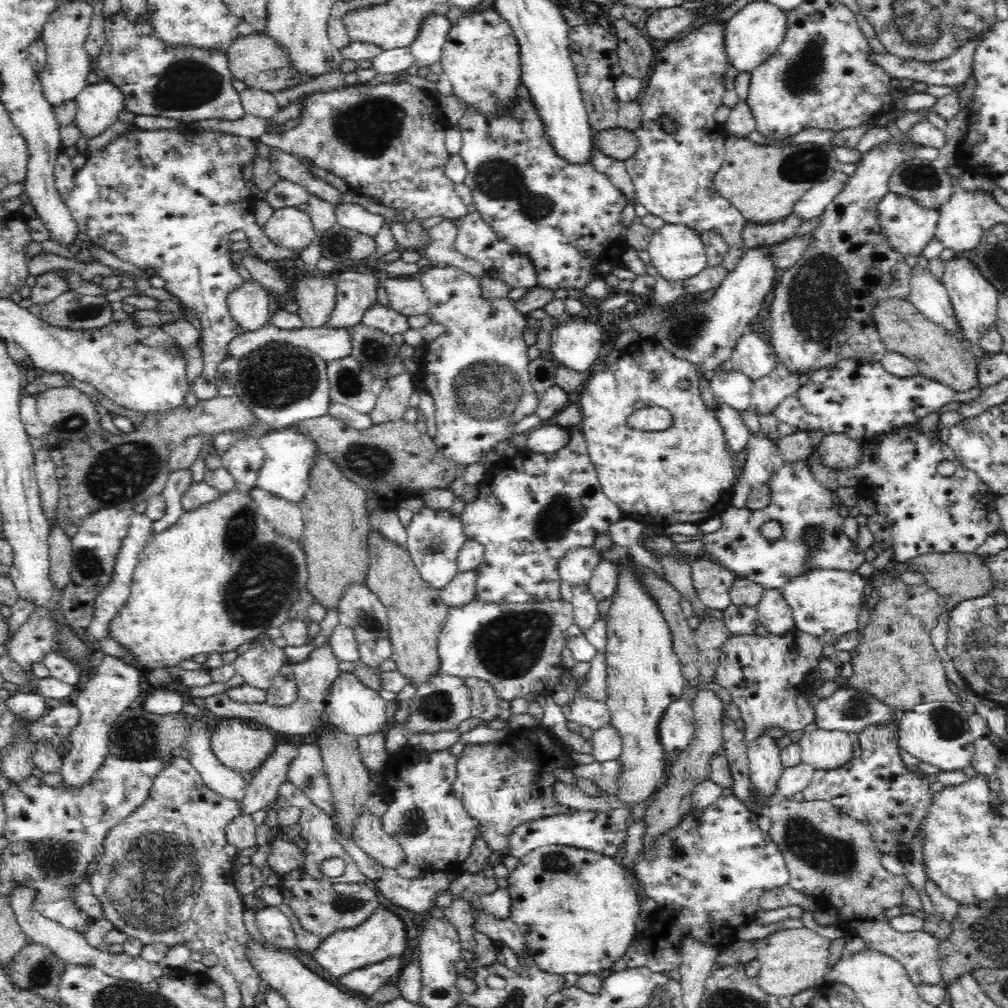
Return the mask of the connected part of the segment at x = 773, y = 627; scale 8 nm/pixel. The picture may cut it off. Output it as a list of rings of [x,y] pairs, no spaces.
[[[766,589],[762,593],[762,600],[756,606],[760,624],[772,634],[784,634],[795,627],[793,611],[783,598],[780,589]]]

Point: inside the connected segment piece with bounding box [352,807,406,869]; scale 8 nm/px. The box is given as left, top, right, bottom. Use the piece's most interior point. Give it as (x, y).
(369, 834)

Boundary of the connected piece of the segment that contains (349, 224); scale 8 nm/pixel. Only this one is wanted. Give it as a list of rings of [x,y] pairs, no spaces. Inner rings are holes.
[[[340,204],[335,210],[340,226],[367,234],[372,238],[375,238],[384,224],[384,216],[368,212],[359,205]]]

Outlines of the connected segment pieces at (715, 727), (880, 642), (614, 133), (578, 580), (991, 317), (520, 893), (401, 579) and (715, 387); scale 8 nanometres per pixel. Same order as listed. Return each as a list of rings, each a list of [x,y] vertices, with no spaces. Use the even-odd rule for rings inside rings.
[[[698,690],[698,694],[695,694],[691,701],[691,707],[693,708],[696,730],[690,744],[678,754],[678,758],[668,768],[667,783],[659,788],[653,803],[645,811],[644,818],[647,828],[640,840],[642,854],[651,847],[656,837],[667,830],[674,829],[682,822],[682,818],[686,818],[687,812],[692,810],[693,802],[691,800],[694,788],[709,778],[709,760],[714,753],[721,750],[723,745],[722,714],[724,714],[724,701],[712,690]]]
[[[887,569],[883,570],[884,581],[879,588],[880,600],[873,606],[870,621],[859,634],[859,643],[850,652],[854,675],[845,683],[848,688],[858,688],[874,695],[880,702],[901,711],[914,708],[917,704],[934,701],[958,701],[958,695],[950,691],[942,660],[932,645],[930,632],[938,623],[938,617],[948,610],[941,594],[926,584],[910,586],[902,582],[901,574],[896,578]]]
[[[614,128],[602,132],[594,131],[594,144],[610,157],[625,161],[634,156],[639,145],[639,139],[628,130]]]
[[[594,546],[567,551],[558,566],[559,577],[572,588],[581,585],[586,587],[600,560],[602,560],[601,555],[594,549]]]
[[[962,257],[944,261],[941,283],[948,291],[960,330],[962,330],[962,337],[970,343],[978,344],[987,330],[994,328],[998,299],[1001,295],[998,289],[982,276],[970,260]]]
[[[546,845],[538,846],[531,850],[524,858],[519,859],[517,867],[510,870],[507,877],[509,883],[507,889],[510,891],[512,897],[512,910],[510,910],[510,919],[512,919],[524,932],[526,937],[527,948],[534,959],[536,966],[543,971],[550,974],[597,974],[601,970],[611,970],[612,964],[620,960],[624,953],[630,948],[636,931],[636,918],[640,912],[640,901],[638,901],[638,894],[634,889],[632,883],[626,879],[624,869],[620,867],[614,860],[614,857],[609,857],[592,850],[584,850],[574,848],[573,846],[560,846],[560,845]]]
[[[371,529],[368,547],[370,558],[366,585],[387,609],[392,660],[398,672],[418,688],[418,685],[440,674],[438,639],[446,624],[449,608],[442,603],[440,589],[433,588],[422,579],[404,546],[390,542],[378,530]]]
[[[733,368],[716,372],[709,379],[709,384],[718,403],[726,403],[741,413],[750,406],[753,380],[742,371]]]

